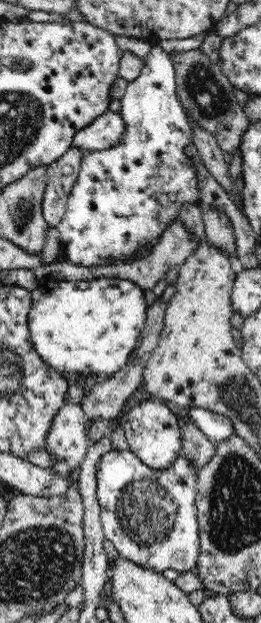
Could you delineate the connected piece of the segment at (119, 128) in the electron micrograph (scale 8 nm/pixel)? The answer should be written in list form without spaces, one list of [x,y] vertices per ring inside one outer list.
[[[107,111],[91,124],[76,132],[71,147],[81,149],[83,154],[98,150],[107,150],[121,142],[125,132],[125,123],[120,113]]]

